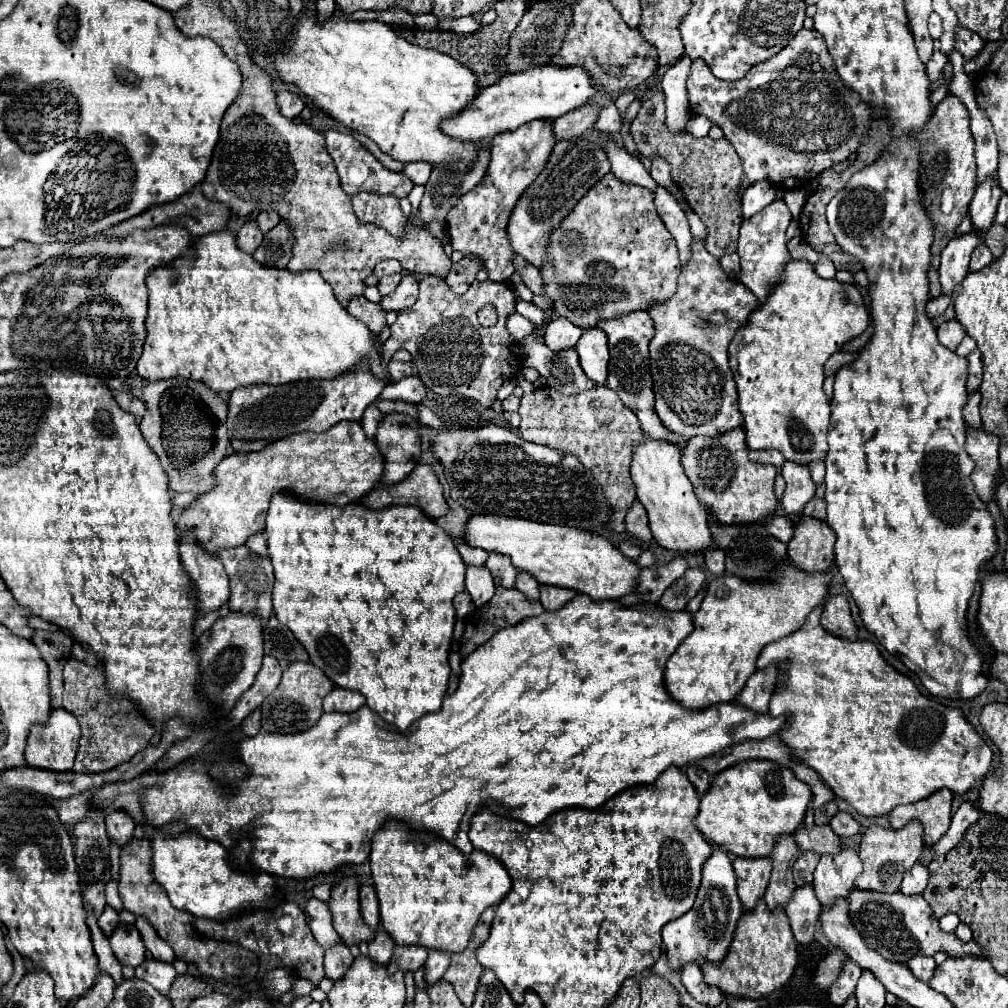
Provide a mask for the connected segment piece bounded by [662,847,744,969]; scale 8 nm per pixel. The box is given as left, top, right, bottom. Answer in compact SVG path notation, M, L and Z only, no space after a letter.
M716 847L708 861L704 861L702 865L702 885L698 889L694 907L676 921L670 921L662 927L664 953L668 957L668 963L674 969L680 969L690 961L720 961L720 957L724 957L724 953L728 951L736 921L740 919L742 911L744 909L736 893L736 873L732 869L732 861L724 849Z

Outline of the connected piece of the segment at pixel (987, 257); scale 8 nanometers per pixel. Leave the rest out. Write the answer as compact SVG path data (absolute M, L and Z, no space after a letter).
M980 243L974 251L972 251L972 257L970 257L970 271L978 271L978 269L984 269L986 265L992 263L992 253L988 251L988 247L984 243Z

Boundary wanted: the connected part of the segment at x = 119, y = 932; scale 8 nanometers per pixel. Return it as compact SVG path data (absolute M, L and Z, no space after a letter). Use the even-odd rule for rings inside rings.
M118 925L118 929L114 929L110 935L110 945L118 961L124 965L136 967L140 961L144 961L146 947L134 925Z

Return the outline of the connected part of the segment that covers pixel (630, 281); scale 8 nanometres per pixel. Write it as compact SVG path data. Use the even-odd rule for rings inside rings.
M614 173L604 175L560 223L548 243L548 257L544 259L544 285L546 295L554 303L560 317L570 319L582 329L596 327L600 319L620 317L624 313L646 309L650 301L664 301L676 291L676 277L680 273L680 259L676 239L664 227L654 209L654 195L646 187L624 183Z

